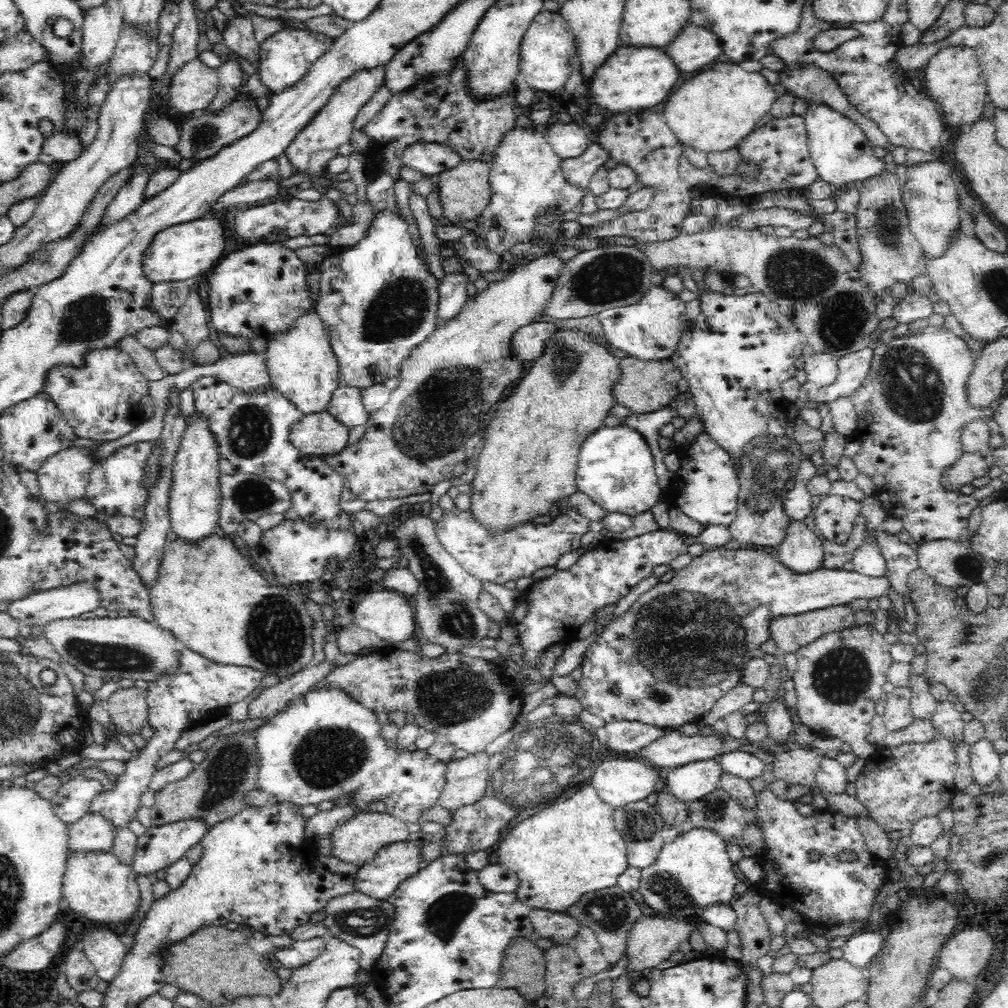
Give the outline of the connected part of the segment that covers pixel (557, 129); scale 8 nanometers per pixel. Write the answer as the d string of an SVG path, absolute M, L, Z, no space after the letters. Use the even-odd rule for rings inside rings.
M551 121L544 132L546 140L561 159L580 156L589 145L589 131L579 122L561 123Z

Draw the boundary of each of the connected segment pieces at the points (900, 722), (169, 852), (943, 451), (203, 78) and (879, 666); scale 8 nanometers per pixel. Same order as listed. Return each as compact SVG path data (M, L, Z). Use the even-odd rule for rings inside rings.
M898 686L887 694L883 719L890 732L904 730L914 720L911 711L912 689L906 686Z
M188 818L171 822L167 825L148 827L146 832L137 838L137 845L133 863L131 864L134 875L158 874L167 866L174 864L176 860L184 857L194 844L199 843L209 831L208 825L199 818Z
M927 326L923 331L913 333L912 331L908 336L894 337L890 342L882 343L880 346L874 347L874 354L872 354L872 362L870 362L870 370L868 376L864 378L864 382L858 389L850 396L851 402L854 404L856 413L858 413L858 426L850 436L850 440L860 442L860 449L854 458L854 463L858 468L859 474L868 475L872 482L874 482L873 496L880 500L881 506L885 510L885 514L889 516L898 516L904 523L903 529L910 533L912 540L922 545L926 542L938 540L953 540L954 542L968 542L968 518L972 514L972 510L978 506L978 500L971 498L967 495L966 491L950 491L944 489L942 480L944 477L944 470L948 466L952 466L960 454L962 454L962 440L963 440L963 427L966 424L974 421L990 421L993 418L993 411L986 408L973 408L968 401L968 390L966 384L970 374L973 370L977 355L968 347L968 344L958 335L949 331L945 326L942 328L934 328Z
M197 57L172 76L169 106L183 113L204 111L212 102L218 87L217 69L208 67Z
M874 625L848 627L820 635L795 652L797 670L791 677L797 694L800 722L819 737L840 738L859 757L870 757L873 747L865 739L876 714L876 704L884 698L882 686L888 682L891 644Z

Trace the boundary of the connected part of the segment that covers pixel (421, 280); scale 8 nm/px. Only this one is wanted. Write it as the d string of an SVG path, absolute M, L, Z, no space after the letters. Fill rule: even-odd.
M398 205L391 211L385 210L373 213L372 222L367 228L362 240L354 246L339 247L334 250L330 256L326 256L324 260L318 262L316 271L321 272L316 311L324 323L332 351L334 351L334 355L336 355L336 359L338 359L338 369L340 369L339 380L341 383L348 386L360 387L361 390L364 390L374 384L383 384L387 378L392 378L393 376L399 377L401 375L401 364L404 362L404 359L408 358L412 349L415 349L416 346L424 342L426 338L432 336L432 333L437 327L436 316L438 316L439 285L438 278L434 277L432 273L428 271L428 263L418 257L418 248L416 244L414 244L414 240L410 238L408 222L406 222L404 216L402 216Z

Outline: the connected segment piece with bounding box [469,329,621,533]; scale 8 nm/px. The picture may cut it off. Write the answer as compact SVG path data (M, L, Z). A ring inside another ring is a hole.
M558 329L550 336L544 354L534 361L512 389L512 394L493 412L485 441L475 457L478 472L471 481L469 510L480 525L496 533L528 525L552 508L560 508L563 500L577 491L575 471L579 450L588 436L604 426L605 419L612 416L612 408L617 404L614 385L621 377L619 360L601 342L595 342L589 332Z

